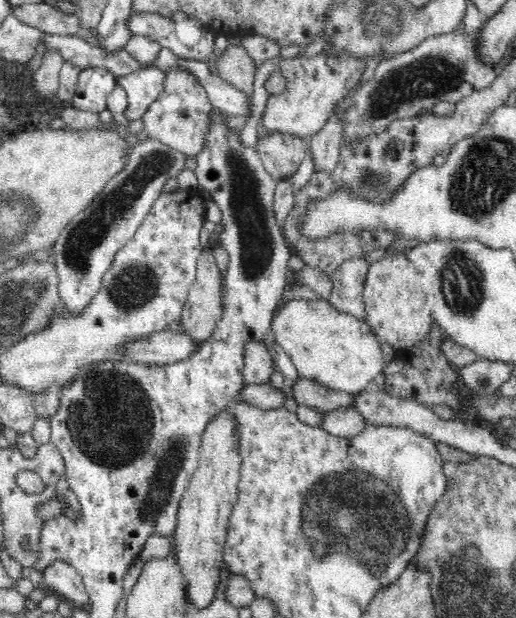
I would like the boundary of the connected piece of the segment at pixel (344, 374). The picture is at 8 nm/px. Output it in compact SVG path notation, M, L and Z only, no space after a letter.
M326 297L286 298L273 308L270 334L298 371L320 385L353 393L372 384L385 363L381 342L364 318L338 310Z

